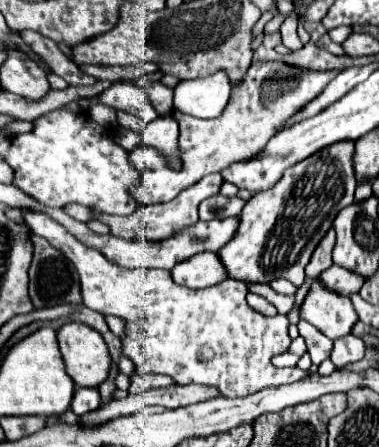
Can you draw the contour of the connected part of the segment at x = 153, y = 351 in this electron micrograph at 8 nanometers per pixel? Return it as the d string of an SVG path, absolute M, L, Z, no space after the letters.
M24 212L30 230L46 238L78 270L82 302L100 312L114 314L126 322L122 356L130 358L138 374L166 374L176 384L214 386L224 398L242 398L268 386L292 384L306 376L298 368L276 368L270 358L290 346L288 318L266 318L246 302L248 286L224 280L218 286L190 290L174 284L168 270L122 270L108 262L98 250L76 242L64 226L42 212Z

